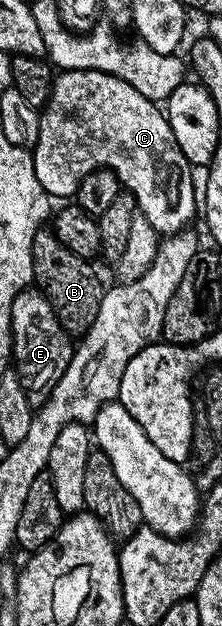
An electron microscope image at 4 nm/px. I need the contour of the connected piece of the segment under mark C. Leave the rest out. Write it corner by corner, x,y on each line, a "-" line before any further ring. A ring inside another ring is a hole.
74,69
61,71
53,79
52,95
40,117
40,133
35,148
31,149
34,162
34,174
42,182
49,197
75,197
78,186
86,174
99,168
109,168
121,185
132,193
136,200
139,215
145,216
161,234
183,232
189,227
192,219
198,216
198,184
192,181
193,165
182,154
170,130
170,122
162,111
161,105
142,94
123,81
121,77
98,69

